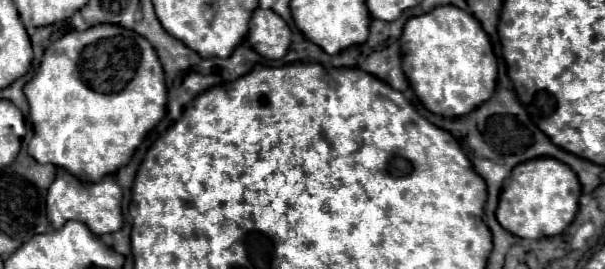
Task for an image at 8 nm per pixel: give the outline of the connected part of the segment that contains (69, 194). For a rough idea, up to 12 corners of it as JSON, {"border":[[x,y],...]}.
{"border":[[59,171],[47,219],[89,225],[97,235],[123,225],[121,187],[111,175],[83,183]]}

